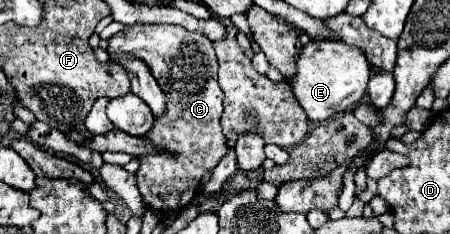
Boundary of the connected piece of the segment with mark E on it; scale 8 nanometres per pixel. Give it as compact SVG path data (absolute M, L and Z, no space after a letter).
M308 41L296 55L296 75L292 75L288 83L294 99L304 109L308 119L324 121L346 107L360 103L366 93L368 79L370 65L360 49L336 41Z

